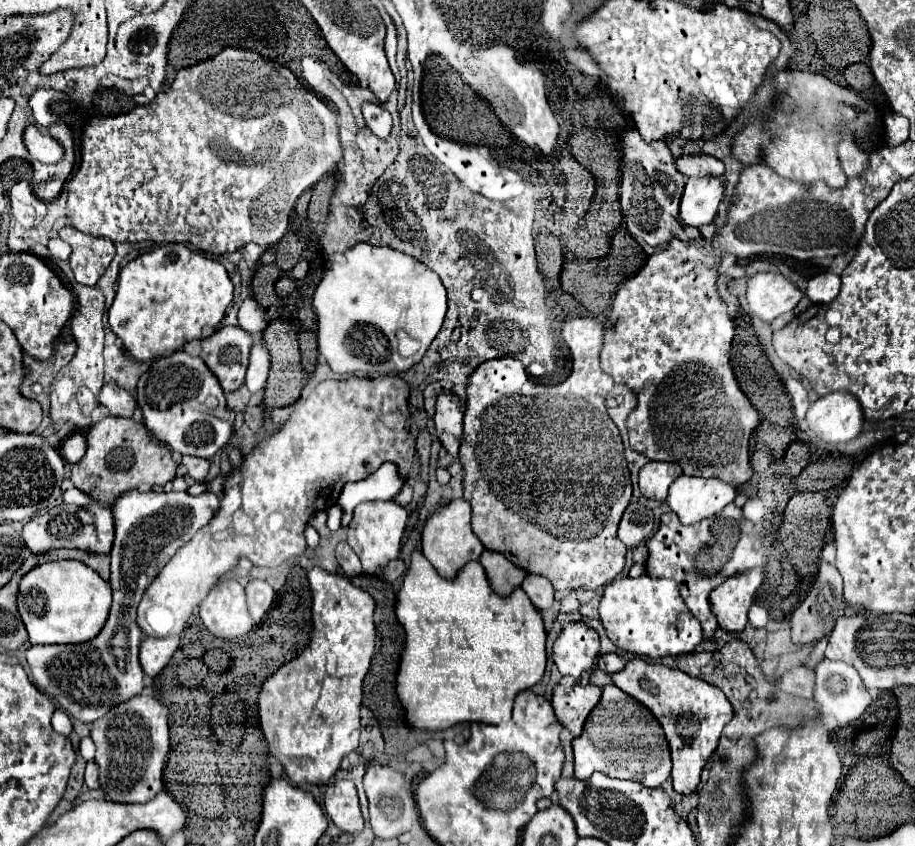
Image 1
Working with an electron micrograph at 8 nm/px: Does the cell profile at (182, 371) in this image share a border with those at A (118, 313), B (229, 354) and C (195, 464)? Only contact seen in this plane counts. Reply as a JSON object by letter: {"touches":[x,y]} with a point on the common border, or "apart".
{"A":{"touches":[165,355]},"B":{"touches":[212,372]},"C":{"touches":[196,456]}}

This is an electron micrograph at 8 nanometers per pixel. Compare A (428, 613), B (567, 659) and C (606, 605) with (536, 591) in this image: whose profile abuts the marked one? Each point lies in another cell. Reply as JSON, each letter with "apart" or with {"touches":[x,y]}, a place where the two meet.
{"A":{"touches":[530,599]},"B":"apart","C":"apart"}

